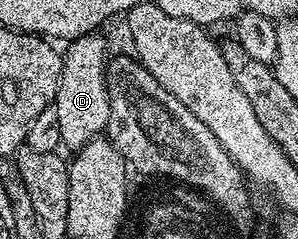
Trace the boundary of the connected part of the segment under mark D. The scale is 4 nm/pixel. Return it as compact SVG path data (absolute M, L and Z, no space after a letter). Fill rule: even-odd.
M100 33L84 34L72 39L61 55L61 79L55 105L59 112L59 127L62 147L70 146L76 152L92 138L104 135L109 125L109 96L105 67L107 53Z

